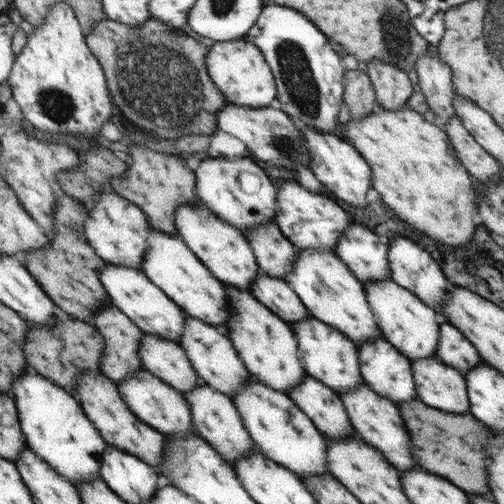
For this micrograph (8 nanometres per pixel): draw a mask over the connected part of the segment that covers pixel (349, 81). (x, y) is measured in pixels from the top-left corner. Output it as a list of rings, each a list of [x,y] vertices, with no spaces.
[[[360,69],[347,71],[344,75],[343,100],[349,108],[350,119],[359,119],[377,106],[374,87],[366,72]]]

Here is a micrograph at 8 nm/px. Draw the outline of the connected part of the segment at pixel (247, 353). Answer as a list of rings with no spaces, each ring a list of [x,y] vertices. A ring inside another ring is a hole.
[[[227,285],[226,289],[227,301],[233,308],[227,320],[226,333],[234,342],[248,372],[270,385],[276,392],[288,394],[290,388],[301,383],[307,375],[298,355],[297,340],[290,324],[276,316],[250,290],[239,289],[236,285]]]

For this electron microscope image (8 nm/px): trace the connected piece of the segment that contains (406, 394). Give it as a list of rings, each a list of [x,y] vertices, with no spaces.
[[[383,336],[373,341],[364,341],[357,346],[359,367],[363,382],[378,396],[392,401],[398,407],[402,402],[412,402],[418,399],[414,384],[411,361],[397,348],[394,348]]]

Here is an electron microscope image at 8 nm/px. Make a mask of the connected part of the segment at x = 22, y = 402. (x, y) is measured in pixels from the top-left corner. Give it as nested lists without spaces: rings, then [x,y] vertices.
[[[32,366],[14,380],[12,388],[15,405],[18,406],[19,421],[22,422],[27,444],[44,462],[48,462],[56,472],[68,479],[74,486],[100,479],[106,442],[96,430],[80,404],[64,388],[36,372]]]

